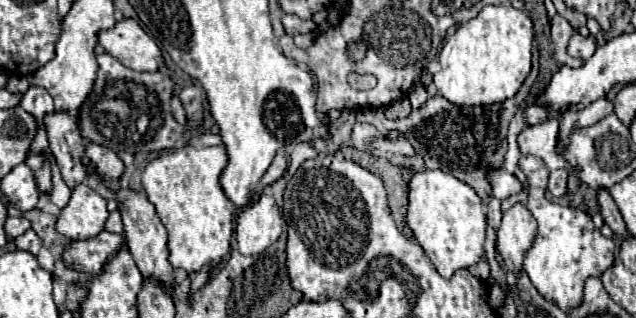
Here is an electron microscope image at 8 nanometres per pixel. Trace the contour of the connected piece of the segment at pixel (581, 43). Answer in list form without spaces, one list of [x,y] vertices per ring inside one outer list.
[[[578,32],[570,38],[570,44],[568,44],[568,54],[574,58],[582,58],[582,61],[586,61],[586,58],[590,58],[594,54],[598,46],[598,38],[596,36],[580,36]]]

